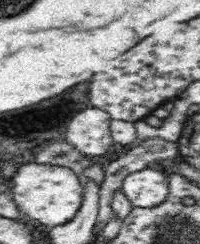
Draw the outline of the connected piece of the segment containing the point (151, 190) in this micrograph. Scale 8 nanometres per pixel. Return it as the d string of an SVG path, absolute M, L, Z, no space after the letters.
M146 168L124 177L120 190L134 208L149 208L166 199L169 183L164 172Z

